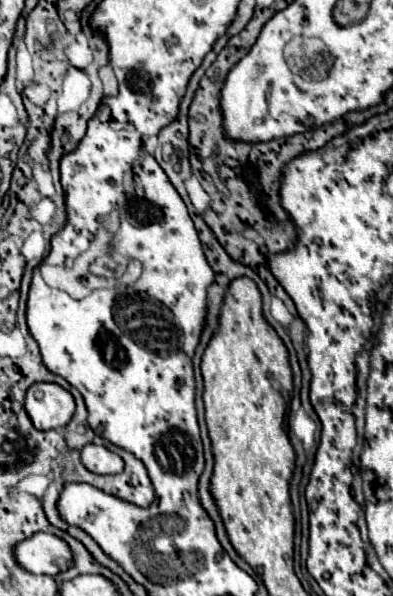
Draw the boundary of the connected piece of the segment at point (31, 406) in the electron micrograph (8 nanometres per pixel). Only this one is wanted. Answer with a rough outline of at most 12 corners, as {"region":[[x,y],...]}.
{"region":[[34,384],[24,408],[36,430],[56,430],[74,414],[58,384]]}

